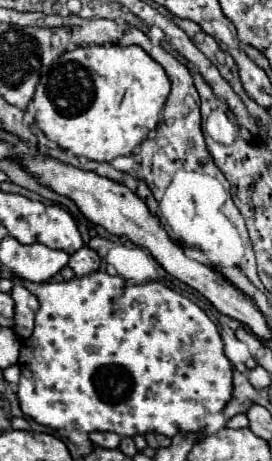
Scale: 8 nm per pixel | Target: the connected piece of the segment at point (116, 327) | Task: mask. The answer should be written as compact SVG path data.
M96 271L96 275L88 275L82 279L70 279L70 281L52 281L52 283L32 283L21 281L26 285L40 301L40 311L36 313L36 327L32 337L24 343L20 349L20 391L18 401L24 411L24 415L32 417L36 423L52 427L52 429L64 429L74 431L80 429L84 433L92 431L114 431L122 437L134 437L134 435L146 435L148 431L160 433L166 437L174 437L176 433L196 433L206 427L204 419L208 415L220 413L226 403L232 399L232 363L226 359L222 349L222 339L218 333L218 327L210 321L210 317L190 299L184 295L168 289L162 283L144 283L140 287L130 287L120 279L118 275L108 275L106 271Z

